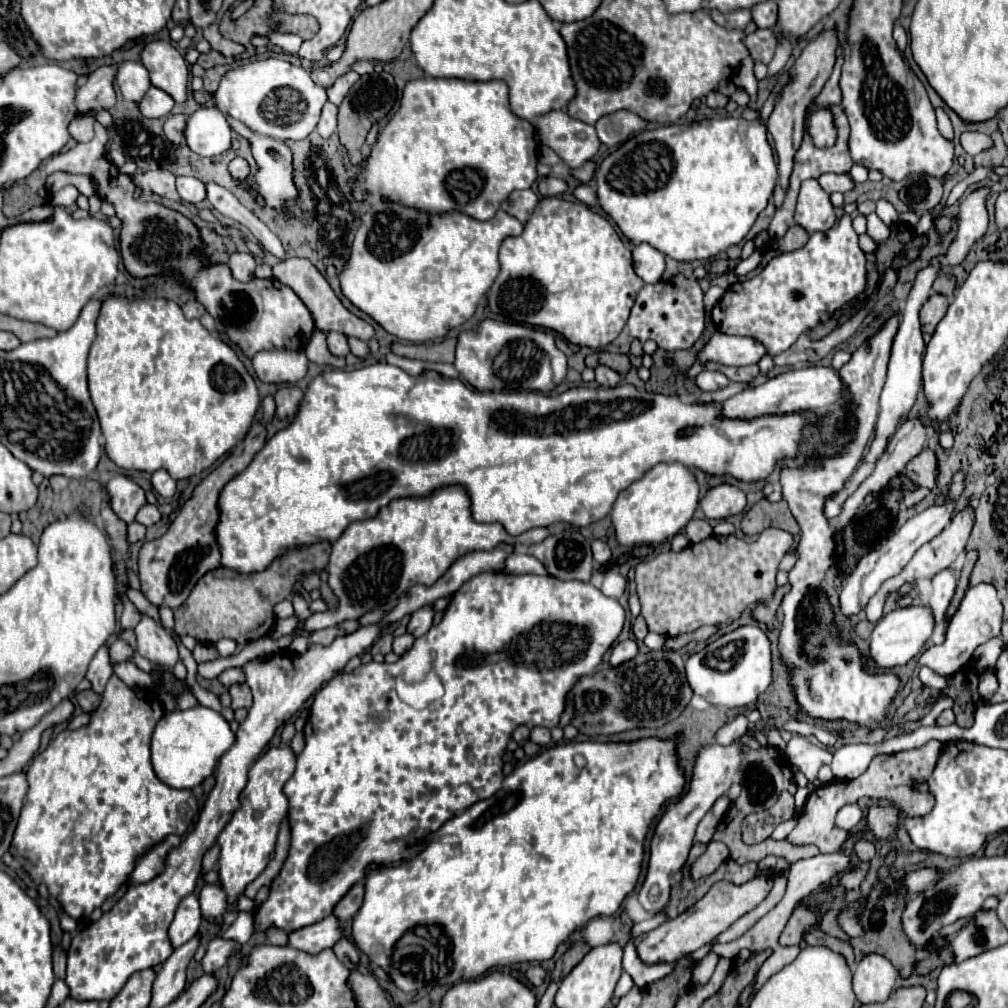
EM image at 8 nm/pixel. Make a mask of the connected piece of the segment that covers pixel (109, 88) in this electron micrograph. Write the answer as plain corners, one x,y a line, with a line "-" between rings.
102,66
76,90
76,110
80,116
96,116
100,110
108,110
116,104
112,80
116,66

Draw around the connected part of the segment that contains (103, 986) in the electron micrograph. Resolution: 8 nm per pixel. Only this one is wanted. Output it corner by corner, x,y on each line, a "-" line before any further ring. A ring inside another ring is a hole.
500,544
494,550
476,550
468,552
432,584
432,586
412,586
408,594
402,594
396,602
396,606
378,622
370,626
360,626
352,634
344,634
340,638
334,638
330,646
316,646
310,644
304,654
296,654
292,650
282,650
276,654
266,656
264,660
250,660
242,666
242,672
246,676
246,684
250,686
254,694
254,706
248,710
246,720
240,724
236,742
230,746
228,752
222,754
218,768
216,768
216,784
212,792
208,794
206,806
200,814
200,820
186,836
186,840
174,848
168,854
166,870
158,874
154,880
130,886
126,894
114,904
114,908
98,922
88,924
84,930
76,932
68,950
68,972
66,972
66,984
70,986
70,996
76,1000
112,1000
122,986
128,982
128,978
134,972
160,966
168,960
168,956
174,952
170,940
168,940
168,926
174,918
174,912
180,904
180,900
194,892
198,876
200,876
200,864
206,850
216,842
218,834
230,820
232,812
240,806
238,796
246,786
246,776
250,766
258,760
262,750
268,746
270,738
274,736
276,728
282,726
292,714
296,714
302,704
330,678
334,678
338,672
344,670
350,658
360,656
374,644
374,640
380,636
380,632
402,620
402,616
416,612
418,608
436,602
436,598
450,598
454,592
470,578
482,572
498,572
504,568
504,560
508,554
514,552
514,546

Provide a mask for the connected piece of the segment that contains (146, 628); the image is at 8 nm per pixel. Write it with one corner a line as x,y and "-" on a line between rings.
140,614
140,622
134,628
136,634
136,650
140,656
172,668
178,662
178,648
172,636
166,632
162,624
152,620
146,614

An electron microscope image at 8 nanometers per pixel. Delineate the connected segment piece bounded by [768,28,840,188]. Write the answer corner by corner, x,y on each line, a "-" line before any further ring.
836,28
824,30
818,38
814,38
812,42
808,42
808,46
802,50
800,58
796,60
796,64
790,68
792,82
782,90
782,96
778,98
776,108
774,108
772,116
768,118
768,132
772,134
774,144
776,144
776,150
778,150
778,156
780,156
780,164
778,164
780,186
784,186
784,188
788,188
788,178
792,174
792,164
794,164
794,154
796,154
796,150
802,144
806,106
816,98
816,94
822,90
824,82
832,74
838,46
840,46
840,42
838,42

